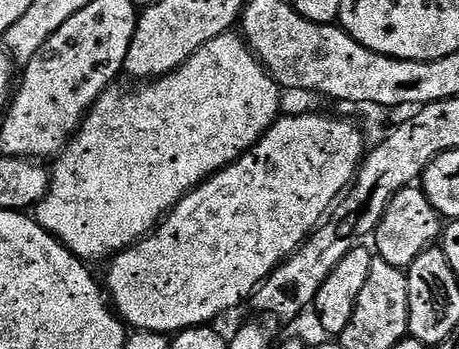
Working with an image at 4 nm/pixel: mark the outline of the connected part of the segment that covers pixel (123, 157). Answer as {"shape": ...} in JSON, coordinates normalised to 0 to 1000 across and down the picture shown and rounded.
{"shape":[[[495,95],[453,117],[453,129],[427,140],[427,152],[418,163],[410,163],[410,175],[401,175],[401,186],[386,192],[373,215],[357,215],[349,226],[312,235],[303,246],[309,249],[303,261],[272,261],[270,252],[257,246],[233,249],[224,272],[196,304],[196,321],[179,344],[170,378],[146,410],[142,433],[124,447],[113,479],[109,542],[98,564],[83,579],[78,596],[78,625],[85,645],[142,702],[168,742],[181,748],[198,748],[196,742],[237,745],[259,719],[272,719],[275,711],[292,705],[303,685],[318,682],[362,625],[366,607],[388,585],[390,570],[399,570],[403,559],[423,544],[425,536],[434,536],[449,513],[460,513],[473,490],[484,490],[497,473],[505,473],[534,433],[549,430],[569,404],[580,372],[610,335],[606,304],[614,295],[617,272],[606,235],[571,189],[569,169],[545,143],[545,126],[519,95]]]}

